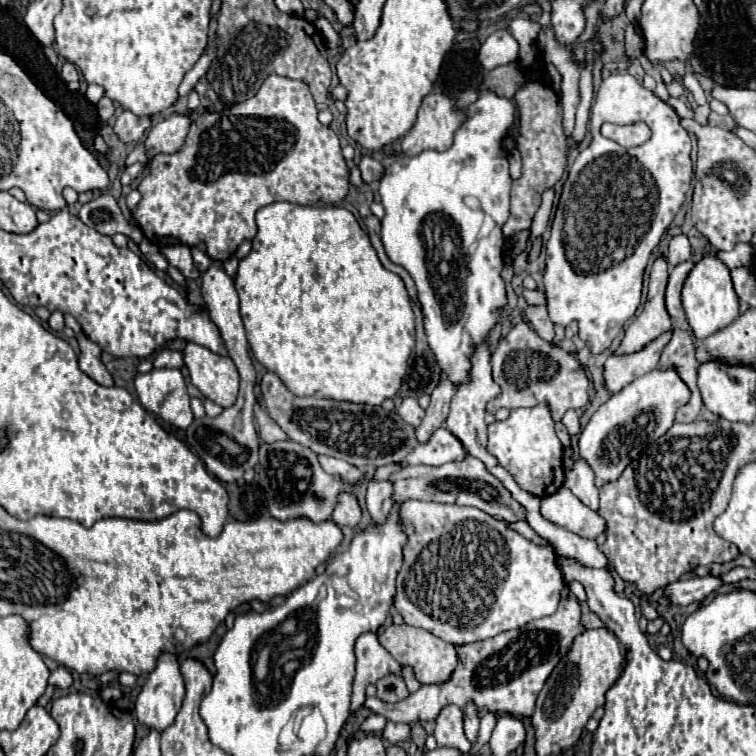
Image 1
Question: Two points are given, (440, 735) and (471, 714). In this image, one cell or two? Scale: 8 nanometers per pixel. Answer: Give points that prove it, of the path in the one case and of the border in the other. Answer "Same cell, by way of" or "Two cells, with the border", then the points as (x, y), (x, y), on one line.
Two cells, with the border (462, 708), (462, 710), (464, 711), (463, 721), (465, 735), (472, 744)

